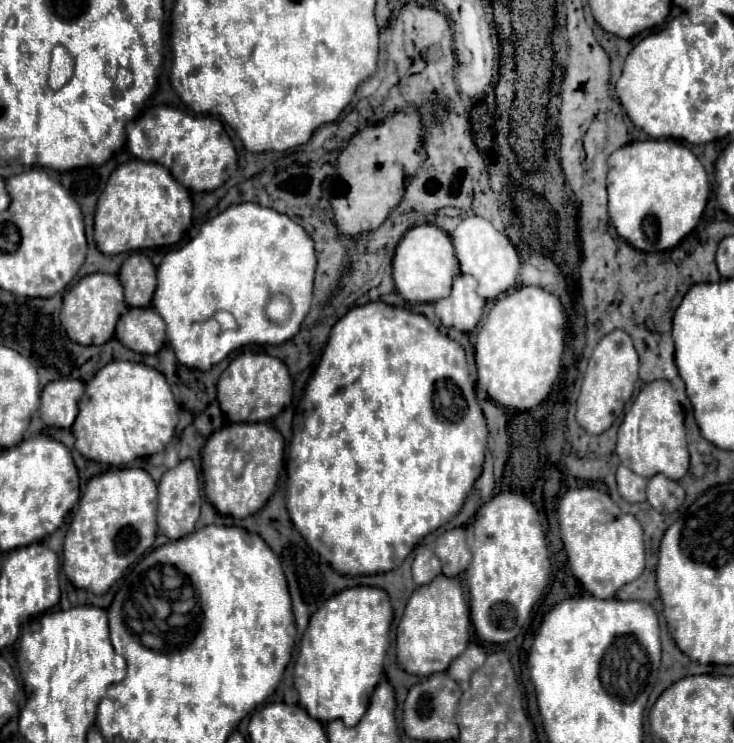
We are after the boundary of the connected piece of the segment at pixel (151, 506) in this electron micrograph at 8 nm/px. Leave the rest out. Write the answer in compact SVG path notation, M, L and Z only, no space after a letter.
M117 468L93 476L78 504L65 536L62 570L73 586L105 594L123 572L153 546L157 536L157 484L143 468Z

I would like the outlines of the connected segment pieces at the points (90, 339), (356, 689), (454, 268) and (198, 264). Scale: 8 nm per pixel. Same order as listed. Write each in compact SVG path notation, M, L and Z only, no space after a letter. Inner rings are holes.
M95 272L85 278L81 278L65 296L63 296L63 308L61 308L61 324L67 332L67 336L77 344L105 344L113 338L115 322L119 316L127 310L127 304L123 300L123 286L117 276Z
M375 586L345 588L323 602L311 616L294 667L299 706L303 706L311 718L319 722L341 718L347 726L359 722L367 711L373 688L383 677L392 620L389 596Z
M435 224L413 226L397 244L393 258L393 282L397 292L409 302L437 302L451 292L451 280L459 274L459 262L447 232Z
M251 202L235 204L205 222L189 244L163 256L157 268L157 288L151 306L165 320L166 343L175 350L177 360L193 370L209 370L245 344L281 344L293 338L311 306L315 264L313 240L289 216ZM271 296L287 296L291 300L291 316L285 322L267 318Z

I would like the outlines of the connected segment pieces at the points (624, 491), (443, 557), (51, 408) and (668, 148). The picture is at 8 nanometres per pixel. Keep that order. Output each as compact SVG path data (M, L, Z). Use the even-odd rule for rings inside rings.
M619 466L617 468L617 486L619 486L619 494L627 502L643 502L645 500L647 478L635 474L627 466Z
M463 528L445 530L435 540L435 554L443 564L445 576L459 576L471 562L471 550L465 542L465 530Z
M55 380L43 388L39 416L47 426L71 428L79 412L79 400L83 396L81 380Z
M645 140L645 142L629 142L627 146L615 150L609 160L607 174L607 194L609 194L609 218L617 230L617 234L627 240L631 246L643 252L663 252L675 248L699 222L707 198L711 192L709 178L703 164L697 156L679 144L677 140Z

